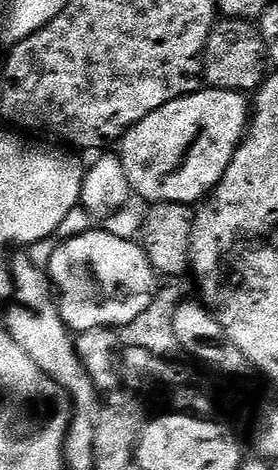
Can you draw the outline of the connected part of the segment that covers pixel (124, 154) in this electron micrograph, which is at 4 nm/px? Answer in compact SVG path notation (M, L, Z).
M201 88L195 93L174 99L170 103L166 103L166 107L158 107L158 111L150 111L150 115L146 115L146 119L139 121L137 125L132 125L130 131L125 133L118 142L118 156L122 167L126 167L126 179L132 184L133 194L137 198L145 197L148 203L157 201L177 201L183 205L199 202L201 199L207 198L215 189L216 184L222 179L222 175L226 171L226 167L230 167L230 159L234 159L236 148L244 140L248 132L248 123L250 120L250 101L243 93L235 93L234 91L222 91L221 89Z

